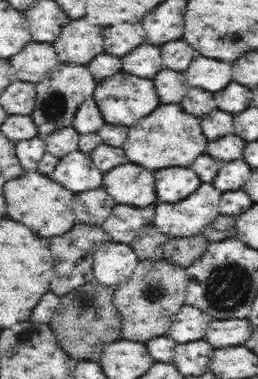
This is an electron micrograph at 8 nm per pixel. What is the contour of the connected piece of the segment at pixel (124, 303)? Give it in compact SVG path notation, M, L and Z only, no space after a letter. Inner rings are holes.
M166 259L139 261L132 277L115 286L114 306L122 313L122 337L128 341L147 342L168 333L174 317L178 315L188 285L185 268Z

